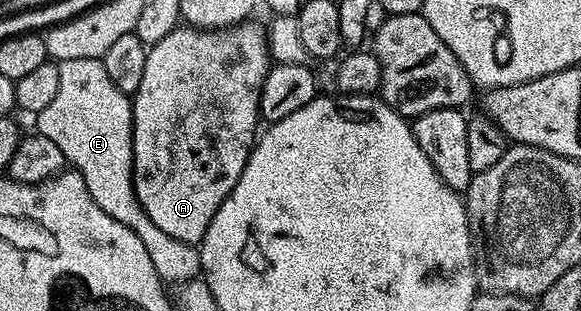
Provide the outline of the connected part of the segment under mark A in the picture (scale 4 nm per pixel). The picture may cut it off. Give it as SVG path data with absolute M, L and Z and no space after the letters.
M248 20L239 23L237 26L228 26L226 30L201 30L186 24L180 25L165 40L150 47L145 60L145 76L141 76L141 84L133 95L133 164L135 165L135 199L143 205L143 211L147 218L157 224L163 232L169 232L182 242L198 244L203 241L205 232L213 220L213 216L221 208L225 196L233 192L237 180L241 180L241 172L249 160L252 148L257 141L257 131L261 126L261 115L259 113L259 93L263 87L263 81L268 70L273 65L267 31L261 25L258 26L255 20Z

